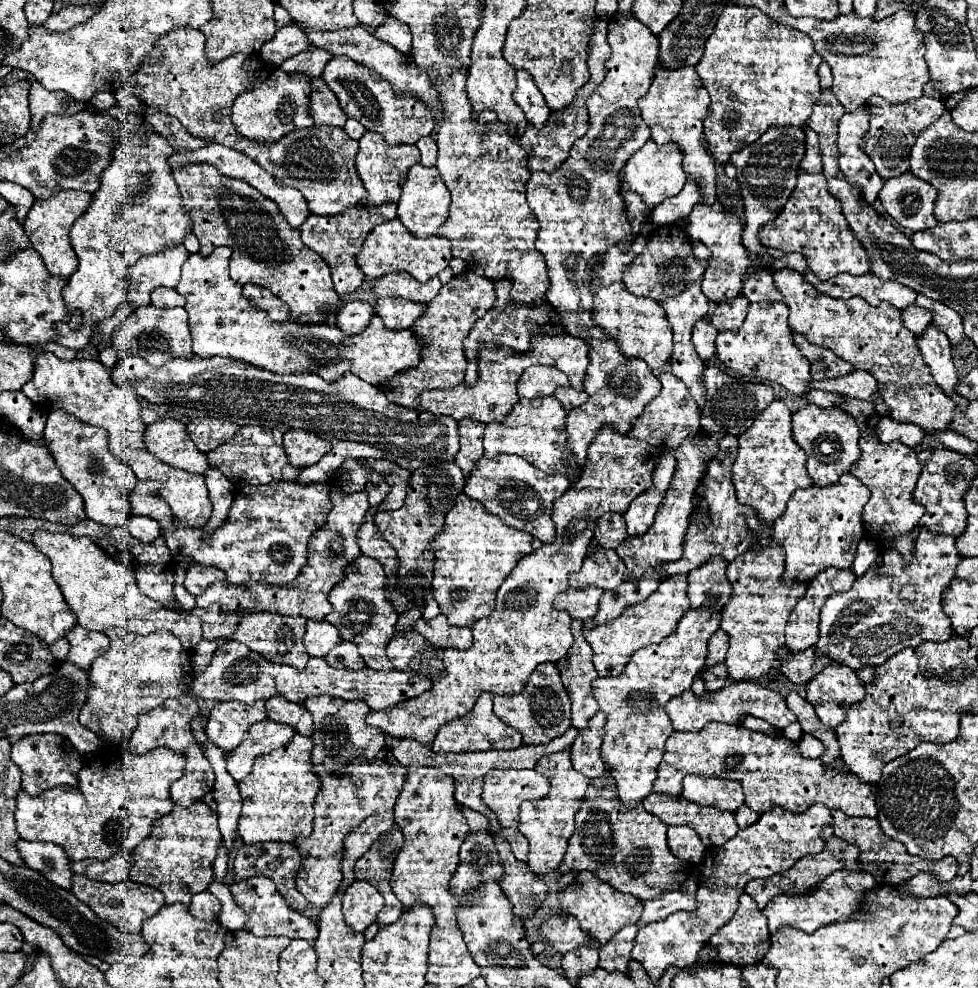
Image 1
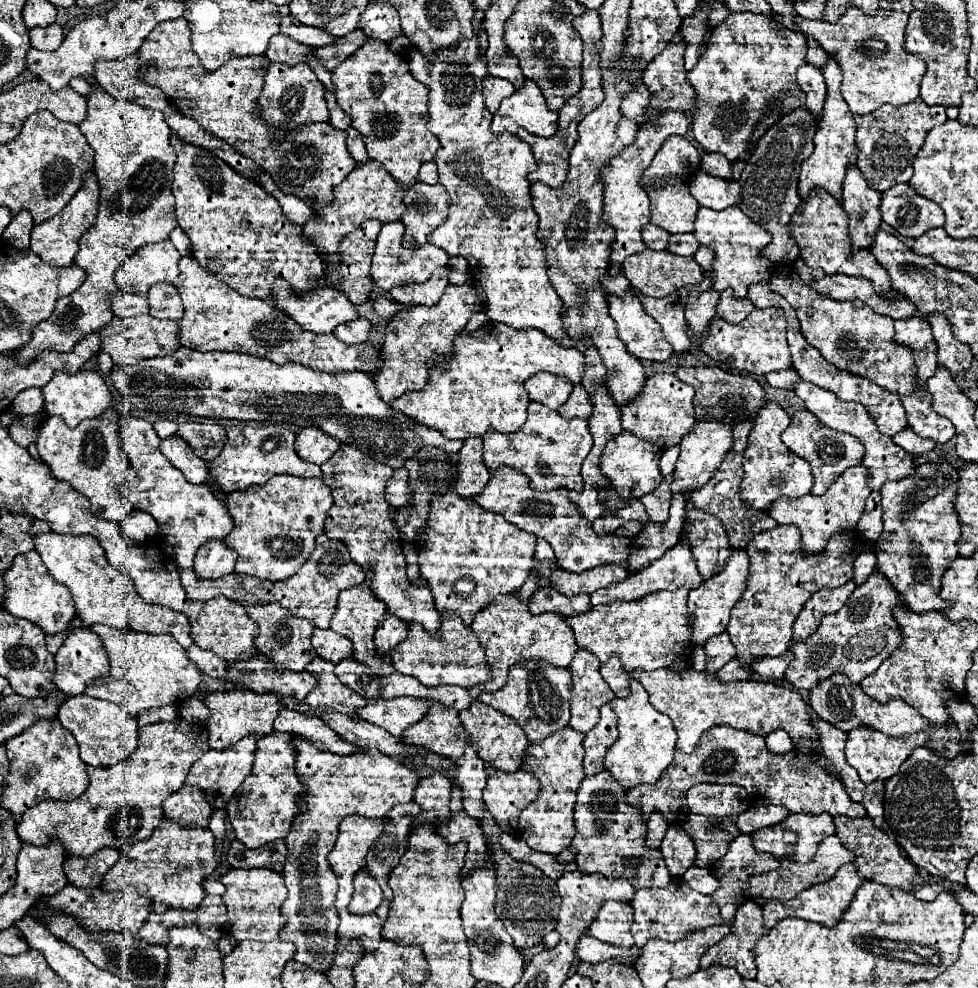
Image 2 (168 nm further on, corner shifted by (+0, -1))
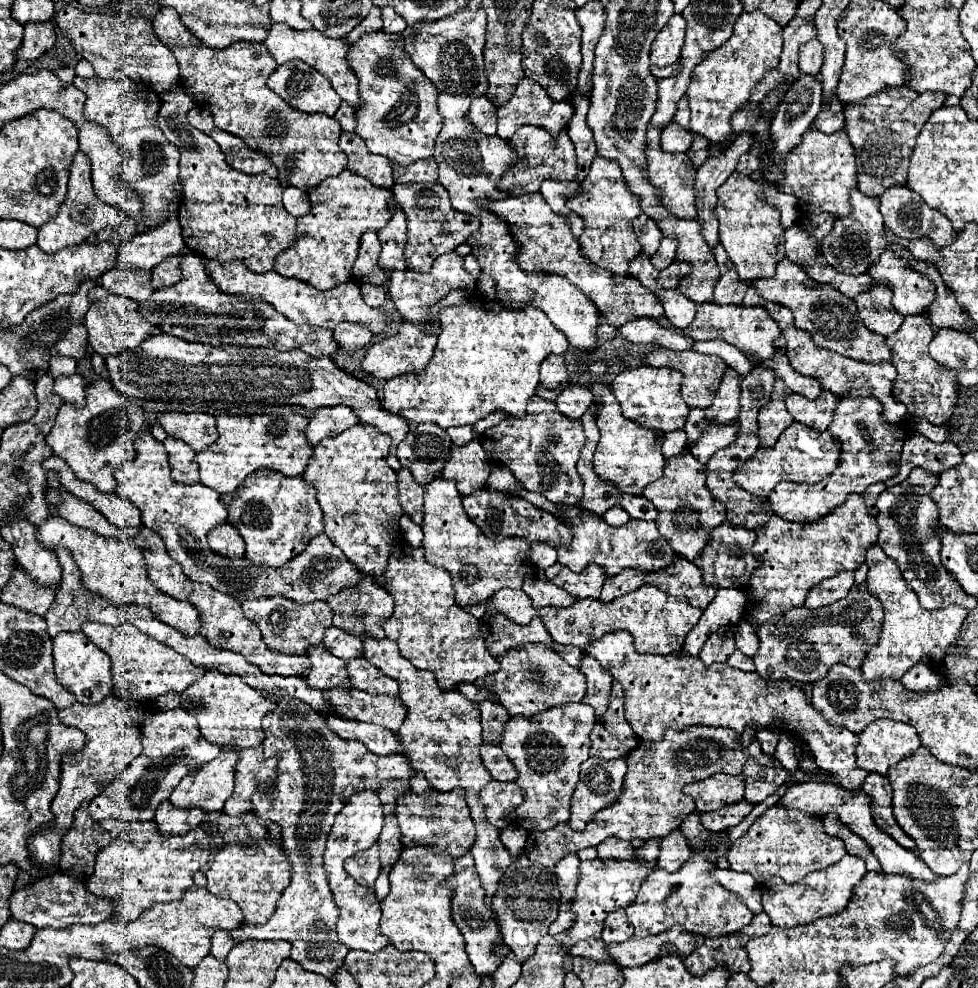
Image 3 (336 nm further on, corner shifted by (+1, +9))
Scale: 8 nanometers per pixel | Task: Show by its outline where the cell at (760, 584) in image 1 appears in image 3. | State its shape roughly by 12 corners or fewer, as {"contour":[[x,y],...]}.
{"contour":[[862,496],[820,522],[772,516],[756,528],[760,566],[744,618],[804,604],[822,580],[856,570],[878,524]]}

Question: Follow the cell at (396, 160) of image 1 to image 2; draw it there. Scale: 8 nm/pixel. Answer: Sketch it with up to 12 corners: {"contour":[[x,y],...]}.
{"contour":[[375,160],[333,186],[305,238],[325,278],[341,262],[339,244],[361,222],[401,220],[405,190]]}

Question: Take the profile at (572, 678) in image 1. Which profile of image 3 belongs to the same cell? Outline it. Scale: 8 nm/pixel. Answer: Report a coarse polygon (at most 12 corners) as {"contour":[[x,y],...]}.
{"contour":[[592,656],[580,658],[586,674],[584,704],[600,718],[608,708],[612,676]]}

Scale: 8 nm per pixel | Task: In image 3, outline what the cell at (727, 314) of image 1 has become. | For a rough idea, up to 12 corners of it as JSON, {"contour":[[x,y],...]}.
{"contour":[[722,246],[714,250],[720,278],[716,304],[740,306],[748,284],[738,280]]}

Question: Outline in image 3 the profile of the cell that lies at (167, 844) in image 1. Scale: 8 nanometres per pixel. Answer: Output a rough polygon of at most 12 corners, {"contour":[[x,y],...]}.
{"contour":[[130,822],[98,852],[88,892],[130,922],[180,900],[210,836]]}

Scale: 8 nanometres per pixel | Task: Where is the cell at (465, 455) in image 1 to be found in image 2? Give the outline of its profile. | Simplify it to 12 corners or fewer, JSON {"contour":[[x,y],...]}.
{"contour":[[469,438],[459,452],[457,494],[475,500],[491,474],[483,440]]}

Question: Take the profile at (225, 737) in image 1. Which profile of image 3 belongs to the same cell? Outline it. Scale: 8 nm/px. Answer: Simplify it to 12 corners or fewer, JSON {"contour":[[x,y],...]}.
{"contour":[[206,670],[182,692],[212,744],[262,744],[276,704],[238,676]]}

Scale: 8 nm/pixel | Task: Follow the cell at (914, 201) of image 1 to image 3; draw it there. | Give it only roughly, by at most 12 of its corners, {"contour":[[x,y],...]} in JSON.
{"contour":[[908,186],[880,196],[884,224],[900,238],[928,236],[946,246],[958,236],[940,210]]}

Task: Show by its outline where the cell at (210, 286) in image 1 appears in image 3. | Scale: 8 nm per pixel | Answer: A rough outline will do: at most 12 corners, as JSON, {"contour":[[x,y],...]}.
{"contour":[[194,252],[140,304],[166,334],[210,346],[332,356],[328,328],[222,292]]}

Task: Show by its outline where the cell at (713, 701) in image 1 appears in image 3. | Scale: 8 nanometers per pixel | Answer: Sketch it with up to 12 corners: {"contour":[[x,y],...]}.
{"contour":[[610,632],[586,654],[622,684],[642,740],[692,724],[754,724],[806,744],[846,790],[856,734],[788,680],[638,654]]}

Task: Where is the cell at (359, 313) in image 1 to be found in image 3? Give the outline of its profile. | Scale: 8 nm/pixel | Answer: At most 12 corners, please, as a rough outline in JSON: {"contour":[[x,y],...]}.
{"contour":[[340,322],[336,342],[344,350],[362,348],[372,340],[364,324]]}

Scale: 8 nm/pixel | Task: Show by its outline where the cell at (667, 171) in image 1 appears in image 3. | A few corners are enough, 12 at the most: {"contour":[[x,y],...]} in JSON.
{"contour":[[668,124],[662,130],[664,152],[688,152],[692,134]]}

